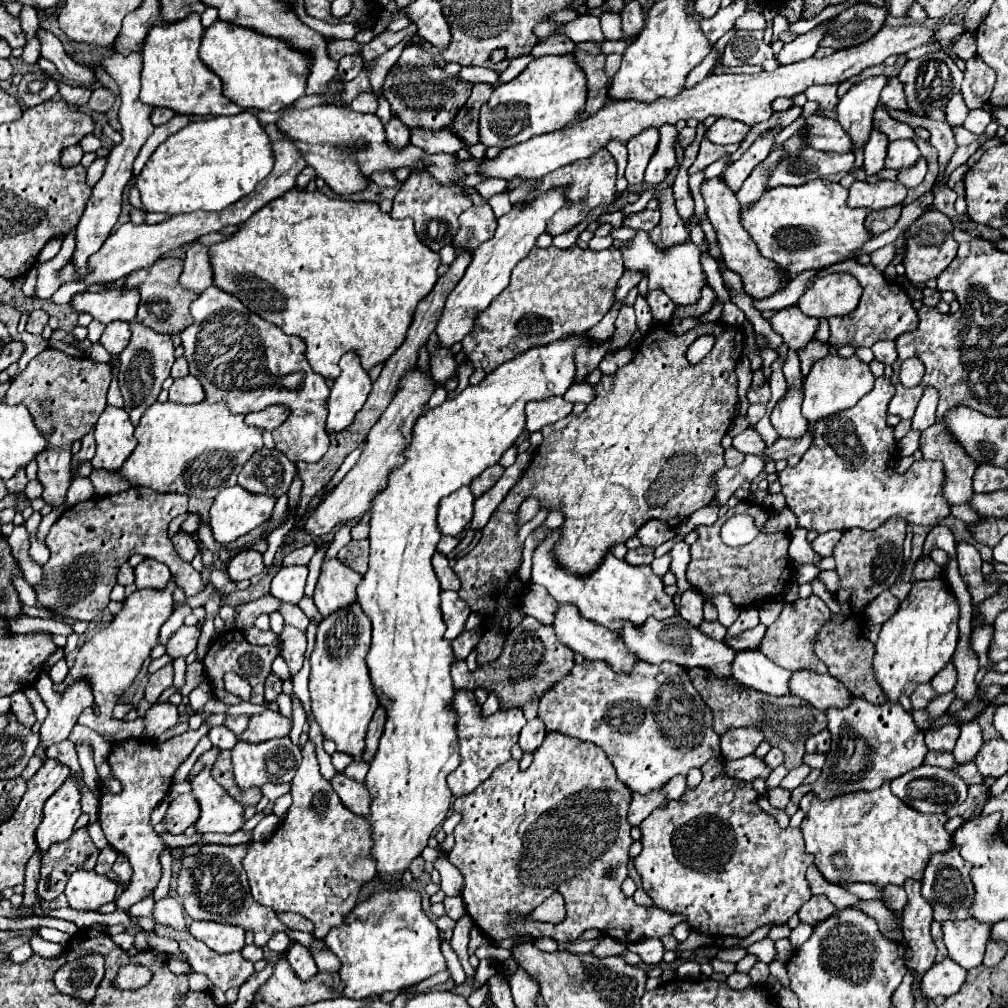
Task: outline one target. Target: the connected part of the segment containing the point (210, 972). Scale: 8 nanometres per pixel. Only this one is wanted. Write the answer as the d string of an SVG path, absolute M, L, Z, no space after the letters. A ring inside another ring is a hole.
M172 933L180 943L180 949L188 955L190 967L198 973L208 975L214 987L228 991L240 987L254 971L254 965L246 961L238 951L236 953L216 953L208 949L202 941L194 939L190 933Z

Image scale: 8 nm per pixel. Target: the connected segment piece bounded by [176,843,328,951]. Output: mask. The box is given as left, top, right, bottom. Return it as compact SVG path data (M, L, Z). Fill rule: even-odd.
M250 843L240 845L202 845L200 853L188 855L182 859L180 871L178 871L178 887L176 893L182 899L184 911L192 919L204 919L204 921L216 921L216 923L228 923L242 927L246 931L254 933L254 944L264 947L272 933L286 931L288 937L296 937L306 949L324 949L328 951L326 943L300 931L292 931L284 925L280 925L276 913L272 909L264 909L262 905L256 905L256 901L250 895L248 887L248 875L242 867L242 857L248 853ZM188 893L192 893L192 905L188 905Z

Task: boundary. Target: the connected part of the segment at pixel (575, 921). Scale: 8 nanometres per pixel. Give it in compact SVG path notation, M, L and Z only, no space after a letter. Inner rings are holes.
M546 733L526 771L518 767L516 759L496 767L480 789L458 797L452 803L452 811L460 813L462 821L454 829L456 845L448 857L464 877L462 899L466 913L481 931L496 941L530 933L532 937L552 937L558 943L568 943L576 941L588 929L598 929L622 943L668 935L674 925L684 921L684 917L666 913L658 907L644 909L620 889L622 881L628 877L626 865L628 849L632 845L630 823L626 821L630 795L630 789L616 779L614 765L598 745L576 741L576 737L564 737L564 733ZM554 893L560 893L566 901L566 919L562 923L526 919L534 907Z

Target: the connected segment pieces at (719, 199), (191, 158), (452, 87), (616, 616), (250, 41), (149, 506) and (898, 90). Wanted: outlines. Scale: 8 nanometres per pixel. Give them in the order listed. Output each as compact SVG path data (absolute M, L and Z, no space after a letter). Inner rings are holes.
M712 177L712 179L702 181L700 193L702 193L704 203L706 203L706 215L708 215L710 223L712 223L712 227L718 233L720 251L722 251L722 257L724 257L728 269L736 271L742 277L744 291L752 299L764 299L764 297L774 295L776 289L778 289L778 271L782 271L782 269L776 263L762 257L760 251L756 249L756 243L752 241L752 237L748 237L748 231L742 229L740 205L738 205L736 193L724 183L722 177Z
M248 111L232 117L214 117L208 121L194 121L170 135L136 177L136 189L140 191L144 211L164 211L170 215L190 211L220 211L236 203L244 195L252 193L254 187L272 171L272 147L262 125Z
M406 47L402 51L398 63L388 73L382 89L382 93L390 101L392 113L400 117L410 129L418 125L426 129L444 129L454 119L456 111L466 103L470 91L472 91L472 83L446 75L442 67L434 65L432 55L416 47Z
M548 529L546 537L538 541L534 549L534 567L532 567L532 583L538 583L548 589L548 593L556 601L574 603L580 609L580 615L586 619L592 619L612 631L620 631L620 621L628 619L634 625L642 625L648 617L656 619L668 619L676 615L672 597L664 593L662 577L652 571L650 565L646 567L634 567L628 565L622 559L616 559L612 553L606 553L604 561L594 573L588 573L588 577L580 577L576 573L568 573L568 569L560 567L554 557L554 547L560 541L558 529Z
M216 19L204 31L202 45L200 45L200 59L204 59L204 63L222 79L224 95L232 103L240 105L242 109L254 107L260 111L280 111L286 105L294 103L298 97L302 97L306 89L306 79L308 79L308 63L312 63L302 53L296 53L286 41L280 41L278 37L268 37L254 29L246 29L222 19Z
M142 487L116 495L94 495L88 501L70 507L52 525L46 537L46 545L52 555L44 565L44 581L36 587L40 607L72 619L96 619L110 601L118 567L134 553L166 563L176 575L176 585L186 593L186 597L200 593L204 589L200 573L188 561L178 557L168 539L168 523L186 511L188 497L178 493L158 495Z
M888 77L888 85L882 89L882 97L880 103L890 107L890 109L900 109L900 111L908 111L906 107L906 97L900 85L898 77Z

